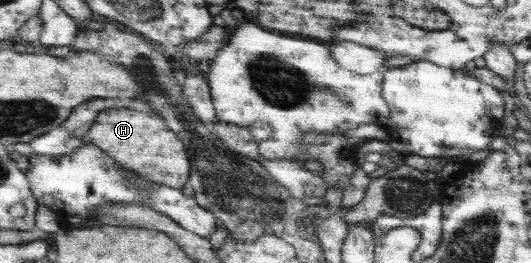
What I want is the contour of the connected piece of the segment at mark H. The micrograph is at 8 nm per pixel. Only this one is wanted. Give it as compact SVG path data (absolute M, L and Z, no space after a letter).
M104 110L94 120L94 126L88 134L88 141L96 148L102 148L114 162L132 171L155 185L180 189L186 184L189 175L188 155L174 132L166 130L166 124L154 116L154 112L136 112L136 110Z

